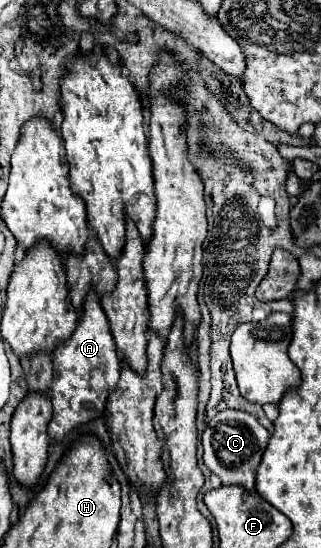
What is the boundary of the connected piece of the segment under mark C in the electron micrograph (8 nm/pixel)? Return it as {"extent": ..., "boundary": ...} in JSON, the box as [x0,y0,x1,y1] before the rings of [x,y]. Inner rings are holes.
{"extent":[203,409,271,489],"boundary":[[[223,409],[211,419],[203,433],[203,461],[211,469],[211,473],[219,475],[223,485],[237,483],[245,489],[253,489],[255,471],[267,449],[269,437],[271,433],[257,421],[257,417],[239,409]]]}

